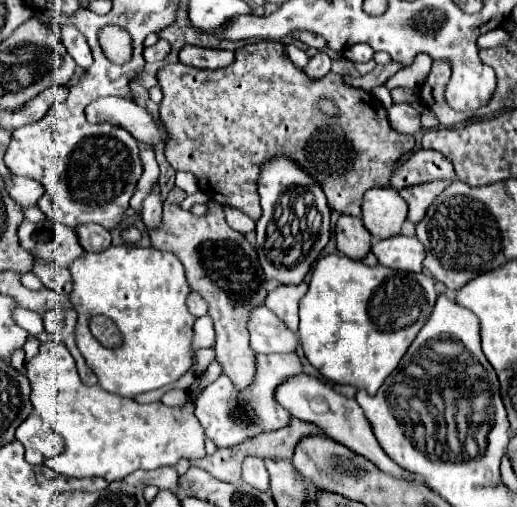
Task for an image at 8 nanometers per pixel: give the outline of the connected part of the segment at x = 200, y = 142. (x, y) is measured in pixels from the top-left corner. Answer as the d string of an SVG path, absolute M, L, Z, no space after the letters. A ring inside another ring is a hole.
M253 42L253 44L245 44L243 48L239 48L235 52L235 62L227 68L219 68L219 70L199 70L199 68L191 68L191 66L183 66L183 64L165 64L159 72L157 72L157 80L159 80L159 86L163 90L163 100L161 100L161 122L165 124L165 130L169 132L169 140L167 140L167 146L165 146L165 154L167 154L167 160L169 164L175 168L175 170L183 170L183 172L191 172L195 178L197 178L197 184L199 184L199 190L213 202L217 204L223 204L223 206L229 206L231 208L237 208L241 212L245 212L249 218L253 220L259 220L261 216L261 206L259 206L259 196L257 196L257 176L259 176L259 166L273 158L273 156L279 156L279 154L285 154L285 156L291 156L293 160L297 160L305 172L309 172L313 178L317 178L325 190L325 196L329 200L329 206L333 210L337 210L339 214L349 214L349 216L361 216L361 200L363 200L363 194L369 190L369 188L375 188L375 186L387 186L389 184L389 178L391 178L391 172L395 168L395 162L403 156L403 154L409 154L413 148L415 148L415 138L413 136L403 136L399 132L395 132L391 126L389 126L389 120L387 120L387 112L383 108L383 104L371 94L371 92L365 92L365 90L359 90L359 88L351 88L351 86L345 86L343 84L343 76L335 74L335 72L329 72L325 78L321 80L309 80L307 74L293 66L289 62L289 58L285 56L283 52L283 44L279 42ZM319 98L333 98L341 110L341 116L337 118L329 118L325 114L321 114L317 110L317 102Z

